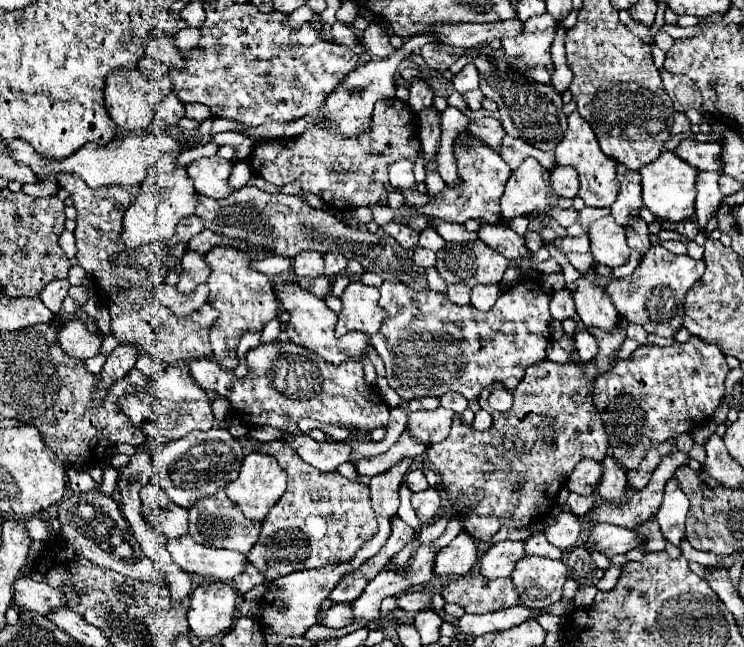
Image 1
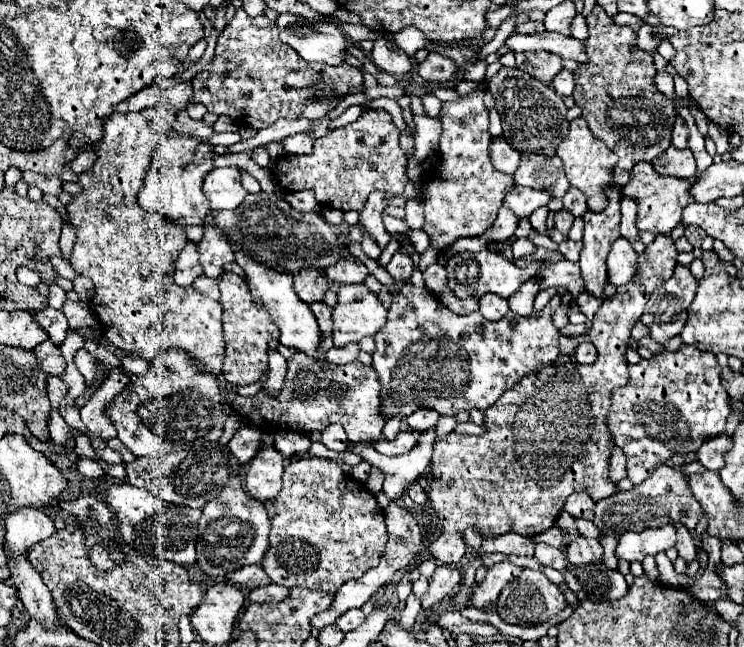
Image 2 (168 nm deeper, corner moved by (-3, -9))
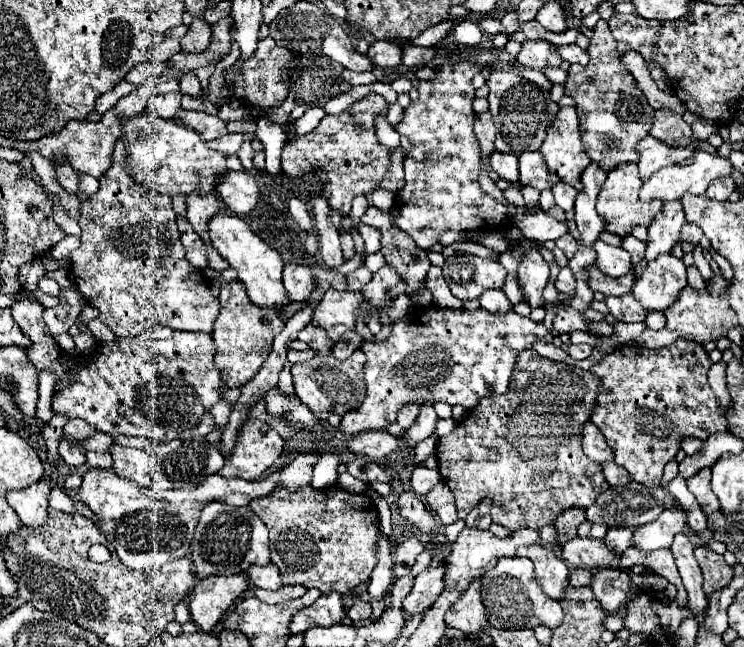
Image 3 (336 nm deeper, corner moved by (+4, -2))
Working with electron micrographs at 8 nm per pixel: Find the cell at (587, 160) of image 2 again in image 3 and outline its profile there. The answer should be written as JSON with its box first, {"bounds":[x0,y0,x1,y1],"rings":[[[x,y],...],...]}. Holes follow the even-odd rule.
{"bounds":[541,106,591,192],"rings":[[[573,106],[559,110],[547,130],[541,154],[553,174],[557,174],[565,184],[575,186],[581,192],[581,172],[591,164],[591,158],[583,148],[579,116]]]}

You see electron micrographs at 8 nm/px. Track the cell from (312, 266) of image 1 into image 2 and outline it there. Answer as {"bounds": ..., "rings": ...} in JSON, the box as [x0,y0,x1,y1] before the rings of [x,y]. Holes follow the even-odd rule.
{"bounds":[294,269,328,303],"rings":[[[302,269],[294,273],[294,291],[300,301],[304,303],[316,303],[322,301],[326,289],[328,289],[328,279],[320,269]]]}

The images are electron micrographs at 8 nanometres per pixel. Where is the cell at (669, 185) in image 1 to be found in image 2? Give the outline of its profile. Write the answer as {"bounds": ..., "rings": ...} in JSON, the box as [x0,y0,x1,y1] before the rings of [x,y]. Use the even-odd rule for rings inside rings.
{"bounds":[620,161,694,235],"rings":[[[642,161],[632,167],[632,177],[626,185],[620,187],[620,193],[624,197],[630,197],[638,203],[638,217],[636,217],[636,227],[640,231],[650,231],[654,235],[664,235],[670,233],[676,225],[682,223],[682,211],[688,203],[694,199],[688,195],[688,181],[680,179],[664,179],[662,175],[656,175],[650,167],[650,163]]]}

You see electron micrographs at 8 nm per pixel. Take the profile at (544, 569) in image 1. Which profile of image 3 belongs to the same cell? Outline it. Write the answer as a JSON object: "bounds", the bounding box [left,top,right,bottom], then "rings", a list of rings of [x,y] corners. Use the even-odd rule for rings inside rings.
{"bounds":[481,558,563,628],"rings":[[[501,558],[493,570],[489,570],[483,578],[481,598],[487,608],[487,620],[495,628],[533,628],[537,624],[555,628],[563,620],[563,608],[557,600],[549,598],[533,576],[533,562],[525,558]]]}

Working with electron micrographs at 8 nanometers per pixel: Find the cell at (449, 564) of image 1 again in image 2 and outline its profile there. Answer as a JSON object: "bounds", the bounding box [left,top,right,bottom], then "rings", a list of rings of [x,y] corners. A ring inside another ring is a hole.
{"bounds":[422,565,460,609],"rings":[[[438,565],[434,575],[428,579],[428,583],[430,587],[422,597],[422,609],[430,609],[442,599],[454,595],[454,591],[458,591],[458,585],[460,585],[460,571],[456,567]]]}

